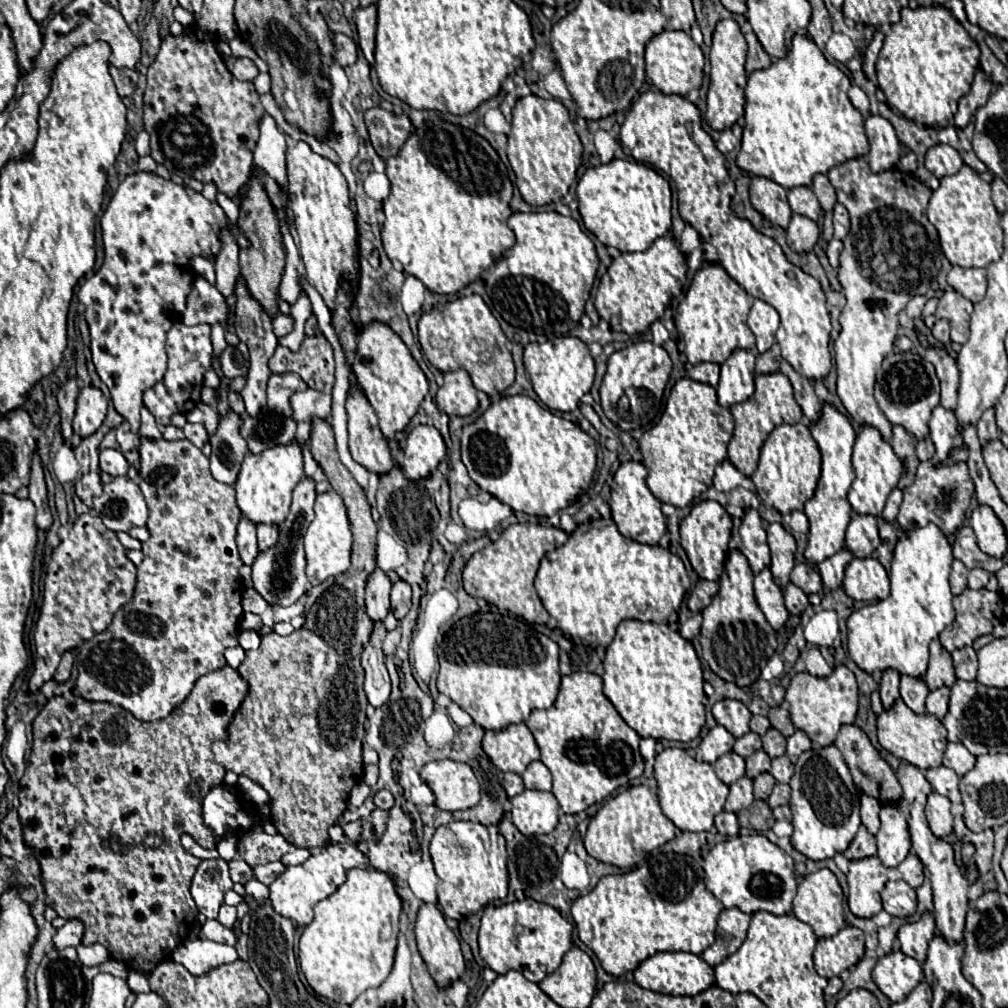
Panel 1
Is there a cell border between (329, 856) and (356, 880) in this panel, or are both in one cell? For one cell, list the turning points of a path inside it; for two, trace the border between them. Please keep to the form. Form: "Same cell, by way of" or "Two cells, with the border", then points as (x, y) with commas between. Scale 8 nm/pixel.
Two cells, with the border (305, 928), (313, 921), (314, 907), (321, 900), (325, 900), (325, 898), (333, 894), (345, 882), (349, 870), (370, 867)

